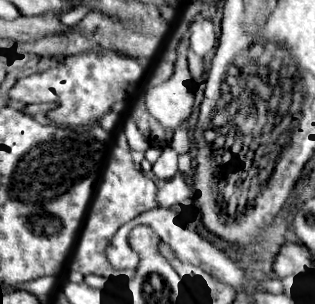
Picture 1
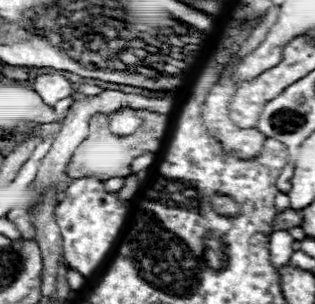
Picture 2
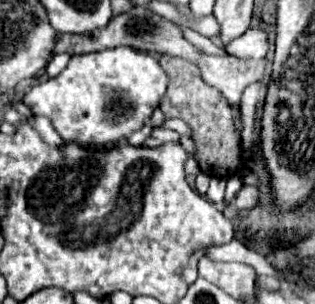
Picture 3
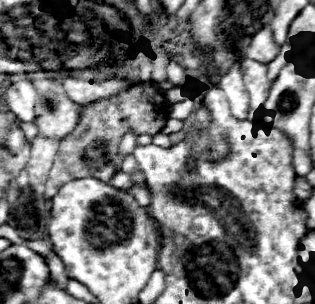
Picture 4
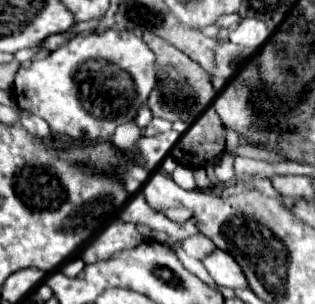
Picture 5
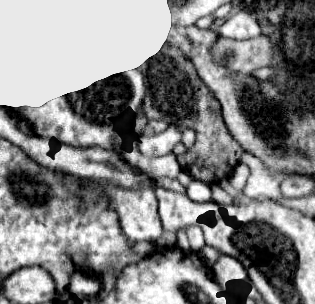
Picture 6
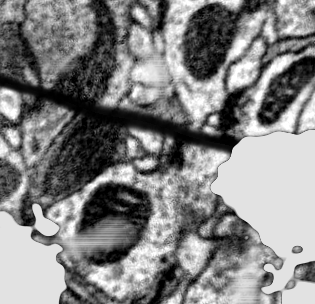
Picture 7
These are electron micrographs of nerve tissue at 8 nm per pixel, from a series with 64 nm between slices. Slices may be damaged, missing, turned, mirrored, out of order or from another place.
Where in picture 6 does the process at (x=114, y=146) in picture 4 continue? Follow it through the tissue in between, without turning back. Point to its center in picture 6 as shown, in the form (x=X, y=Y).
(x=174, y=93)

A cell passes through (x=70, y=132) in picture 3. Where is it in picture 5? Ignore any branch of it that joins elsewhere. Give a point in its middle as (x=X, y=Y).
(x=85, y=91)

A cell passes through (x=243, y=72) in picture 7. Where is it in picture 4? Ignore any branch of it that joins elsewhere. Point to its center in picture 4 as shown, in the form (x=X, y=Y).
(x=264, y=47)

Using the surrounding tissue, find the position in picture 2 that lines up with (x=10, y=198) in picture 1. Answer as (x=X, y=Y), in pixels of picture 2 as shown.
(x=187, y=291)

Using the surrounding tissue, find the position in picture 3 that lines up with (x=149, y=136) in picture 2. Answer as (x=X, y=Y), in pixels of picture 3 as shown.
(x=204, y=141)

